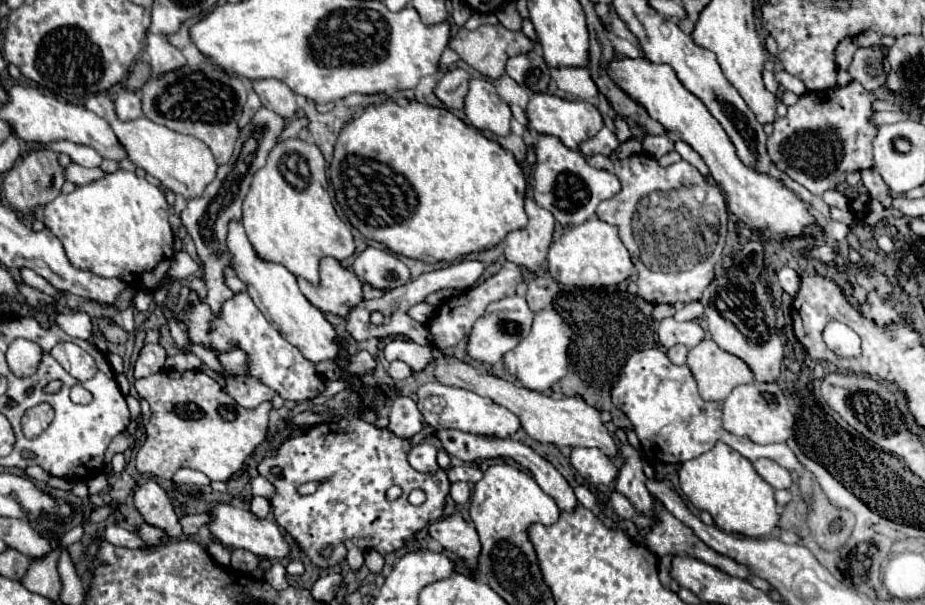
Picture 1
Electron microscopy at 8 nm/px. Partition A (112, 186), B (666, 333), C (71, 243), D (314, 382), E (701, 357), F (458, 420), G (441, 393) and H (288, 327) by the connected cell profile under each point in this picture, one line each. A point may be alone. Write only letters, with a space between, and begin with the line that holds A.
A C
B
D
E
F G
H

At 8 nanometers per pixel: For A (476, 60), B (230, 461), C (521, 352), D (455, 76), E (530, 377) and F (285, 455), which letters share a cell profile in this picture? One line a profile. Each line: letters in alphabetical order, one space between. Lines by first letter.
A
B
C E
D
F

